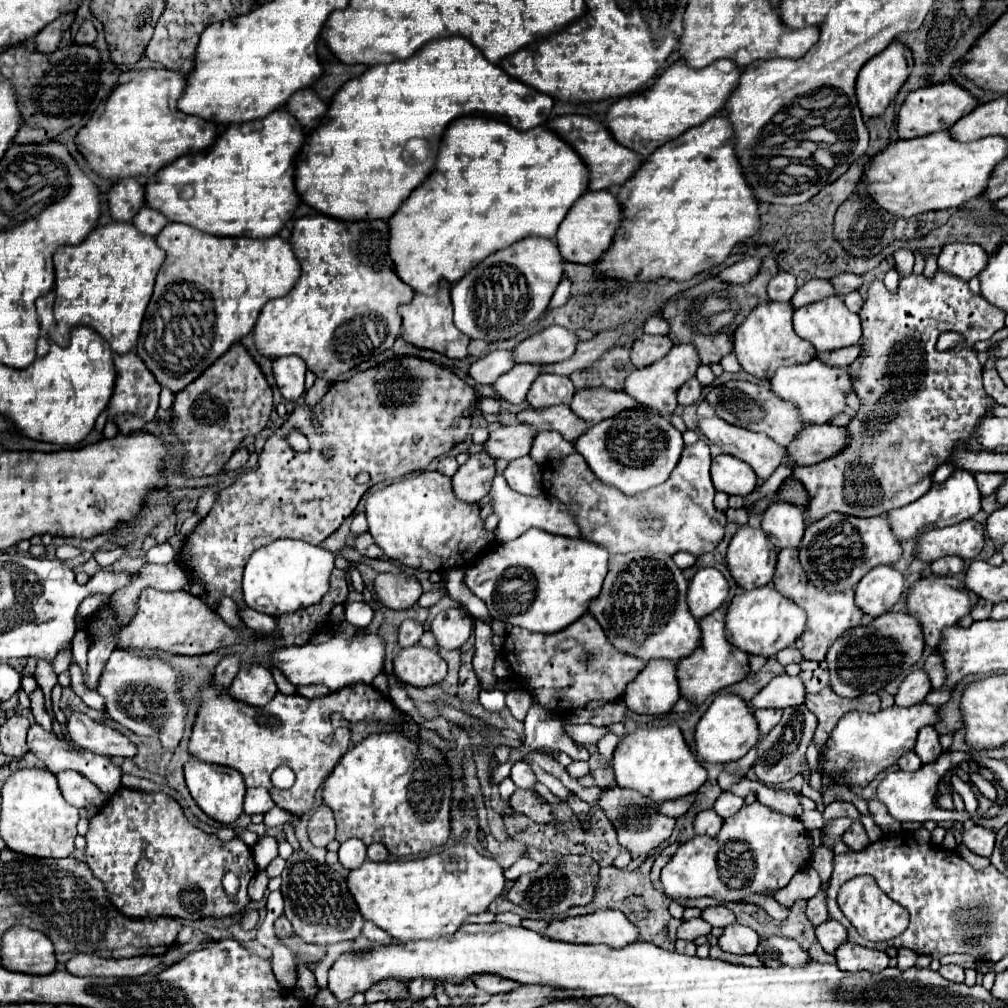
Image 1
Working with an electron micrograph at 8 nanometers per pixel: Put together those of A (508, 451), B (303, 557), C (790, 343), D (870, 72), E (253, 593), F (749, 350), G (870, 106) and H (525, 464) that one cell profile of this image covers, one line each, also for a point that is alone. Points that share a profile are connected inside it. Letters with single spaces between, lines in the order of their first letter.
A
B E
C F
D G
H

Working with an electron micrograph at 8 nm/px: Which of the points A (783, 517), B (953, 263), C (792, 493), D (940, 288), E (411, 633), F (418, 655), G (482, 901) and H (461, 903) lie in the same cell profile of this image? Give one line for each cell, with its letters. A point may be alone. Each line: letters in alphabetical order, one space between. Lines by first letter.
A
B
C
D
E
F
G H

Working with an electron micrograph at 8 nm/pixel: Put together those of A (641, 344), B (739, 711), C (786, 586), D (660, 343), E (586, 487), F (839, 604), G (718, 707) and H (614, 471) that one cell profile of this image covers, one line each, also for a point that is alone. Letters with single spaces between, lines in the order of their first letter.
A D
B G
C F
E
H

